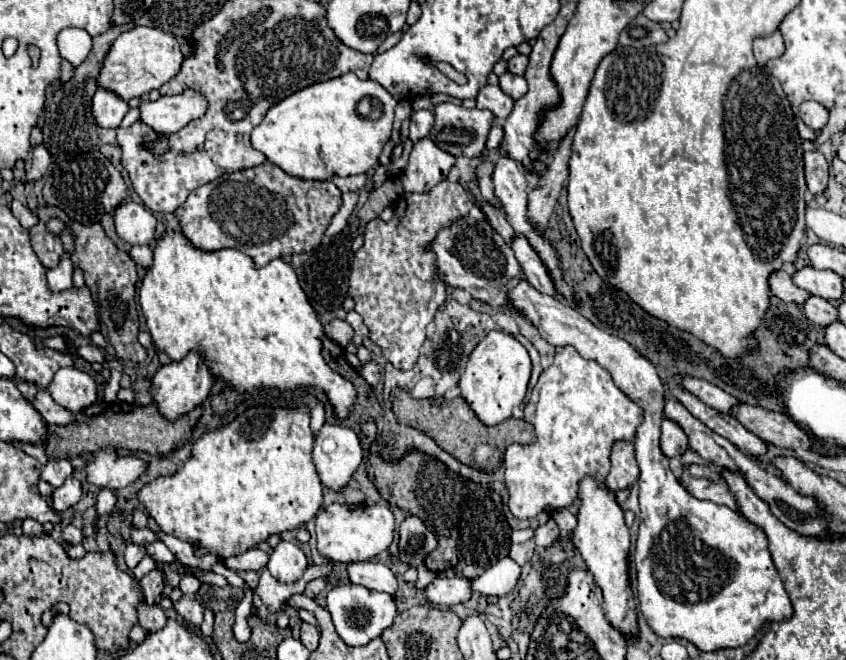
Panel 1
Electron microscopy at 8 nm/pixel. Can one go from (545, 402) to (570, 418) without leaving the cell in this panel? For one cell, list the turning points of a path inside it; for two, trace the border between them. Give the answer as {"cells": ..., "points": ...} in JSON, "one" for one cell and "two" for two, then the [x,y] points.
{"cells":"one","points":[[558,409]]}

